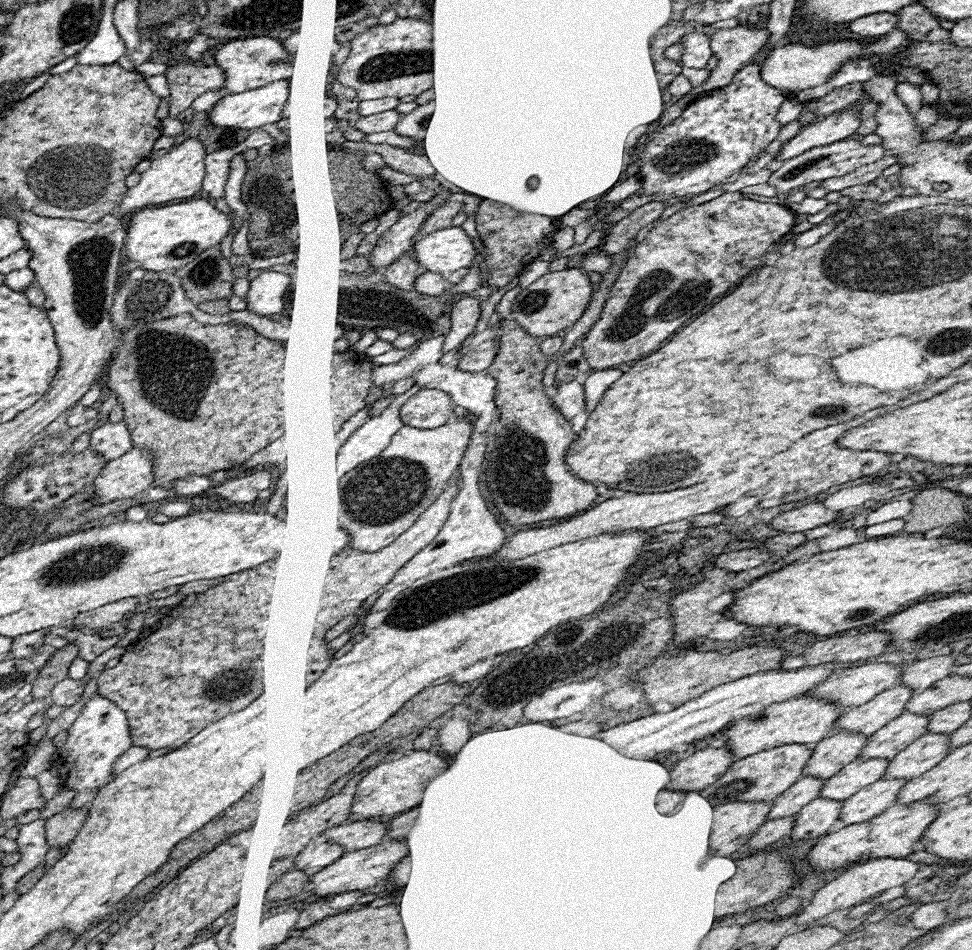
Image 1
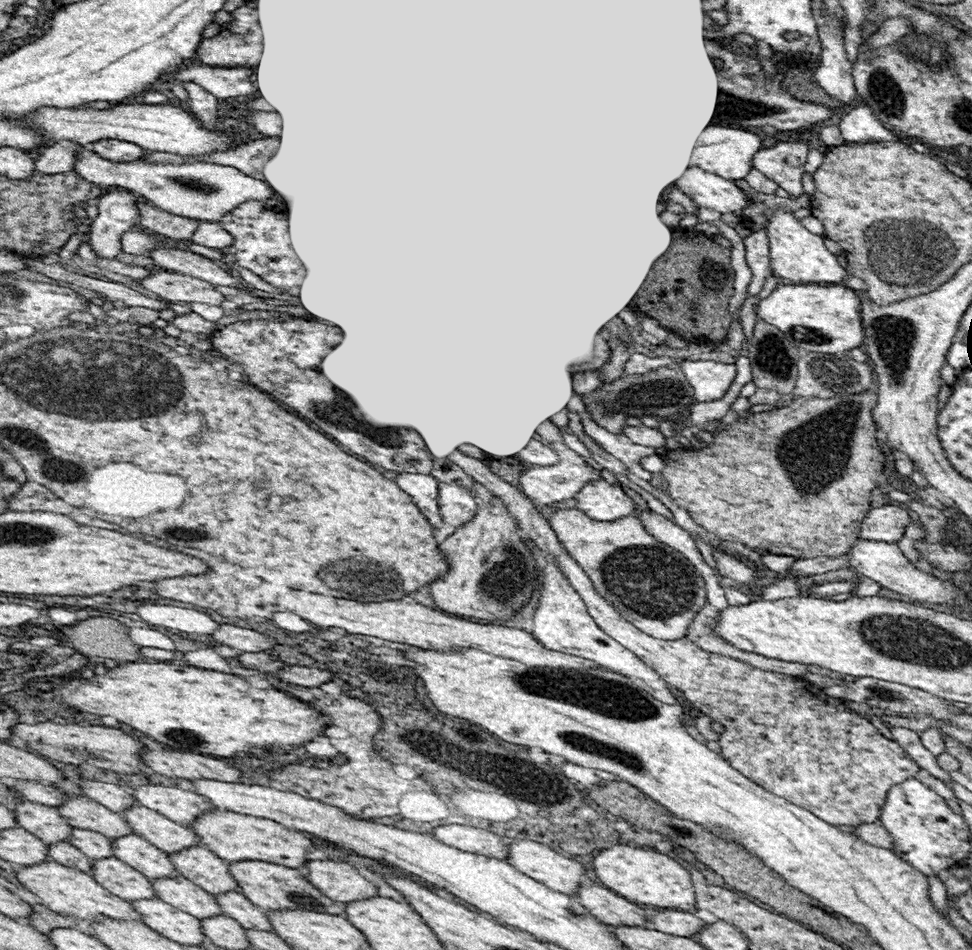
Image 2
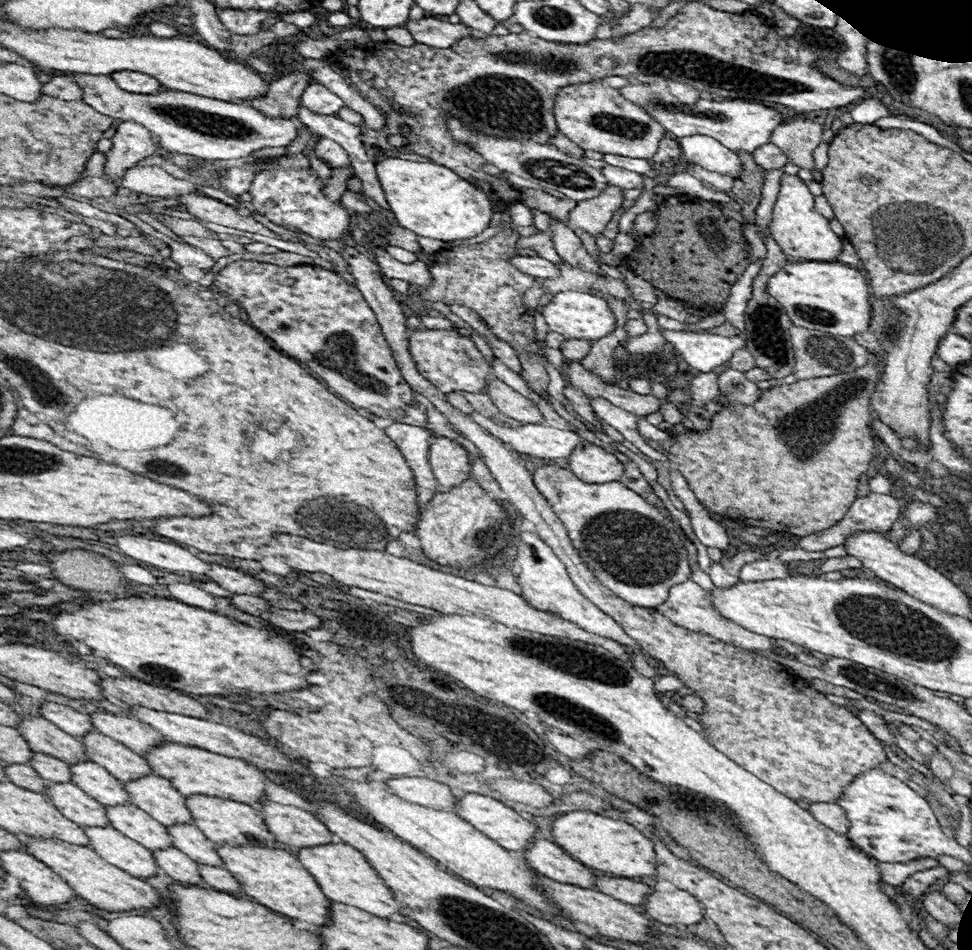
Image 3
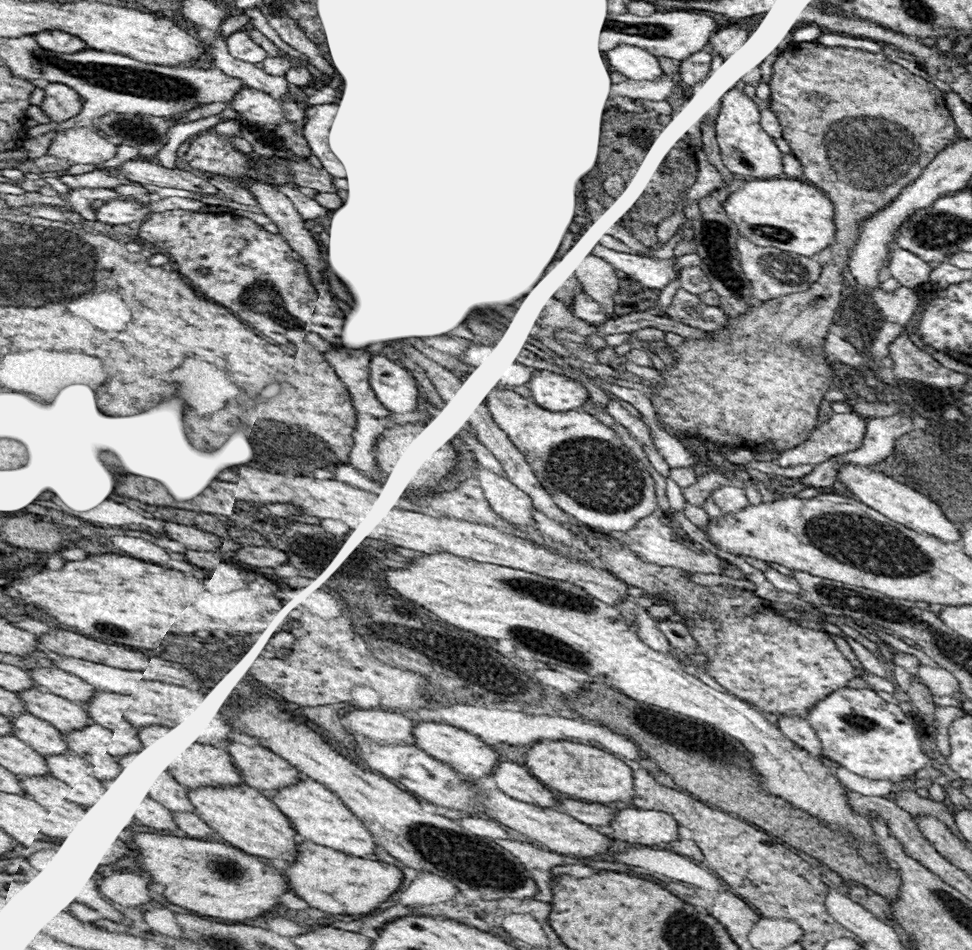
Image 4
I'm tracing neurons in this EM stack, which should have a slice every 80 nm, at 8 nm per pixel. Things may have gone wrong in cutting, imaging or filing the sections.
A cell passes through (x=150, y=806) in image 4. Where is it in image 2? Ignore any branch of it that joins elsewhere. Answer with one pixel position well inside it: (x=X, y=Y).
(x=222, y=930)

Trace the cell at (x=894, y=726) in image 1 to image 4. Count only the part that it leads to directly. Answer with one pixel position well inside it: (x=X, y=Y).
(x=40, y=735)

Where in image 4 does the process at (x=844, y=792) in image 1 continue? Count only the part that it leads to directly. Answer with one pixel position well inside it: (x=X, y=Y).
(x=68, y=767)

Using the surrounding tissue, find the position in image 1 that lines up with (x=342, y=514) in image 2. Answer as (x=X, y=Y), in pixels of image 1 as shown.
(x=679, y=401)

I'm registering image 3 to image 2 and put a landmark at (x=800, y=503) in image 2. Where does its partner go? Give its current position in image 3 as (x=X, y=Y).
(x=790, y=482)

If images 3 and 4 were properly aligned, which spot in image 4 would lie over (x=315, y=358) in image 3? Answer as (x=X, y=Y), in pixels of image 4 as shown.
(x=242, y=302)

